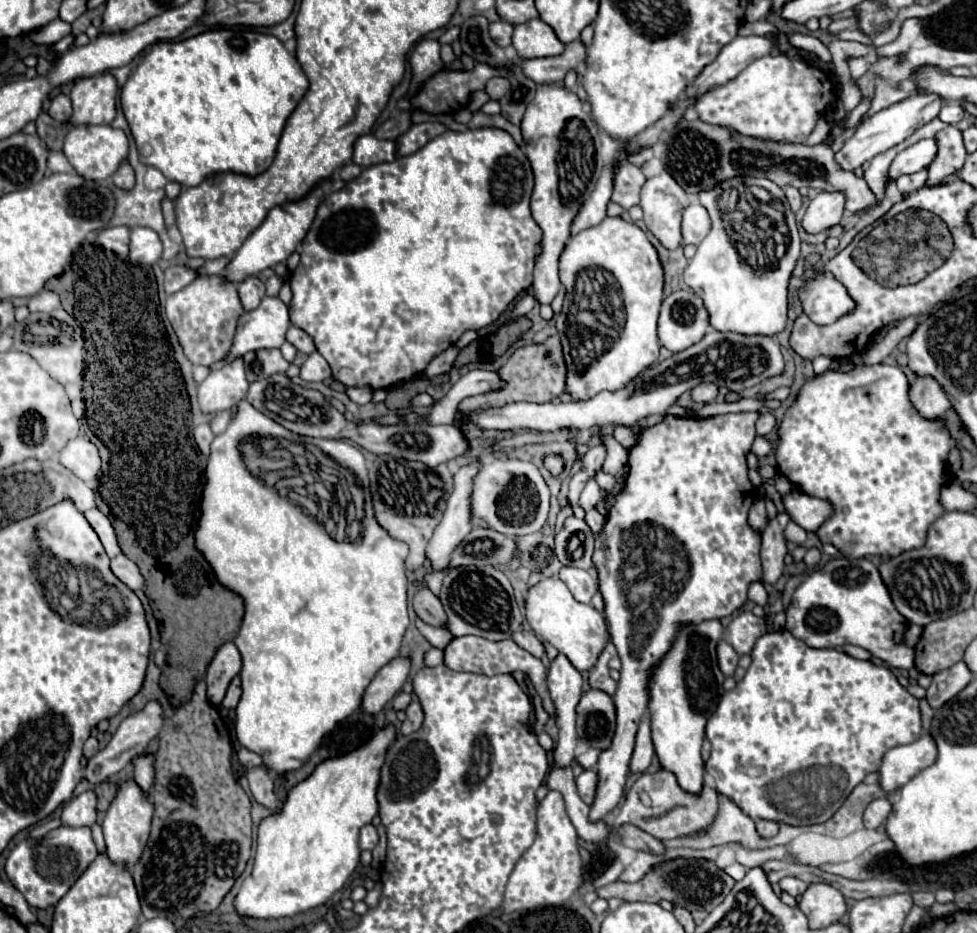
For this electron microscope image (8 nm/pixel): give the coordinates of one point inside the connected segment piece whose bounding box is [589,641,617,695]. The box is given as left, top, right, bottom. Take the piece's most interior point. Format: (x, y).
(599, 678)

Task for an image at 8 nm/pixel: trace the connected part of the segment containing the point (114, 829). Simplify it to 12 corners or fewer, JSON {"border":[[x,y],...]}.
{"border":[[133,777],[111,801],[107,855],[133,867],[149,839],[153,803]]}

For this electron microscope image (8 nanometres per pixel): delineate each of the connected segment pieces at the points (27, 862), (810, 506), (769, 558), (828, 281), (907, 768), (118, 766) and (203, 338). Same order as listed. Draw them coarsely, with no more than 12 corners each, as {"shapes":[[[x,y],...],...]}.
{"shapes":[[[89,827],[25,839],[5,873],[53,907],[97,857]],[[797,489],[781,497],[783,511],[805,531],[831,517],[831,505]],[[779,513],[761,533],[761,583],[783,573],[789,517]],[[805,257],[799,301],[817,325],[849,315],[857,303],[833,273]],[[929,735],[893,747],[879,769],[891,793],[933,765],[937,747]],[[149,701],[123,719],[85,767],[91,783],[119,773],[163,729],[163,707]],[[223,277],[167,297],[167,319],[193,365],[229,355],[241,307]]]}

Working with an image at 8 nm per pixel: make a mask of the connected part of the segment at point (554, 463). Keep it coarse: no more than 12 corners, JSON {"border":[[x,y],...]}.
{"border":[[545,455],[543,463],[553,477],[565,469],[561,455]]}

